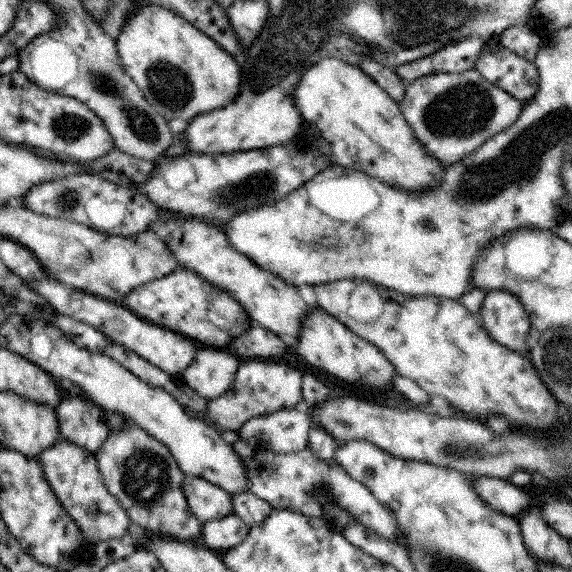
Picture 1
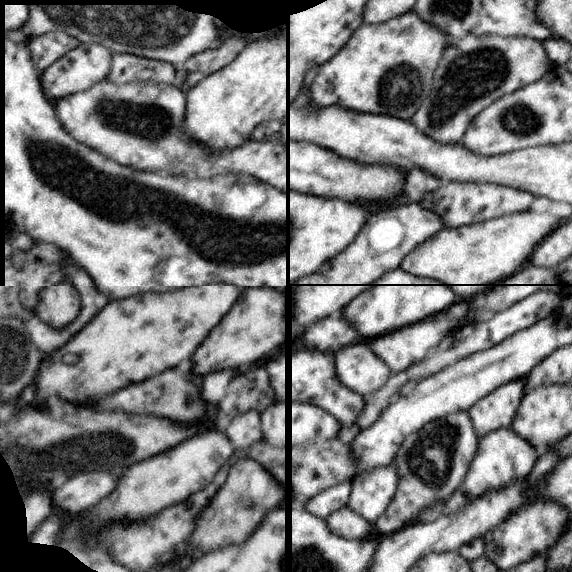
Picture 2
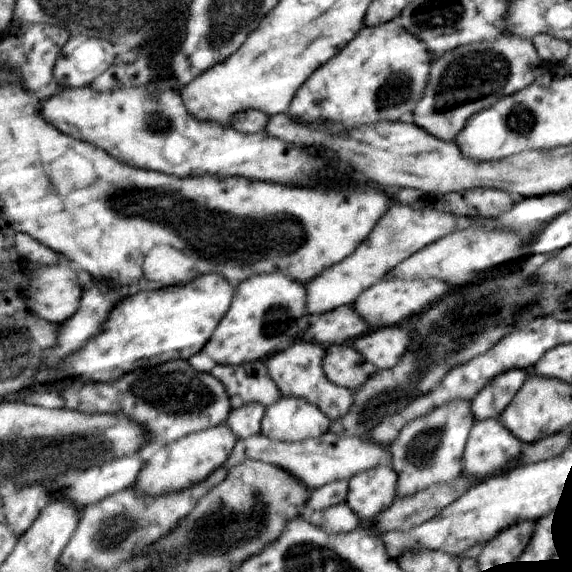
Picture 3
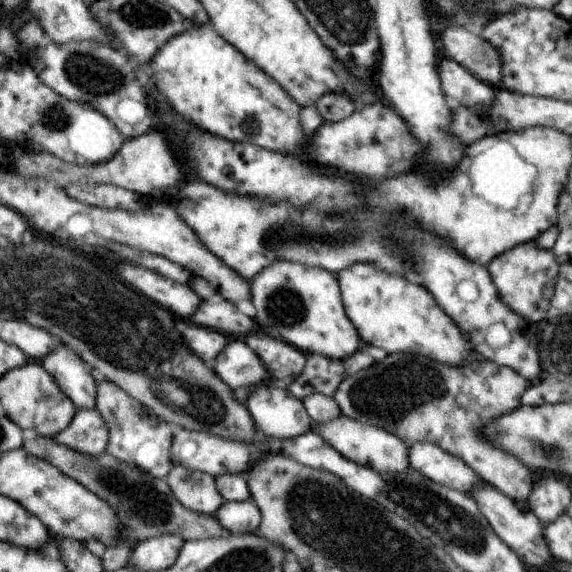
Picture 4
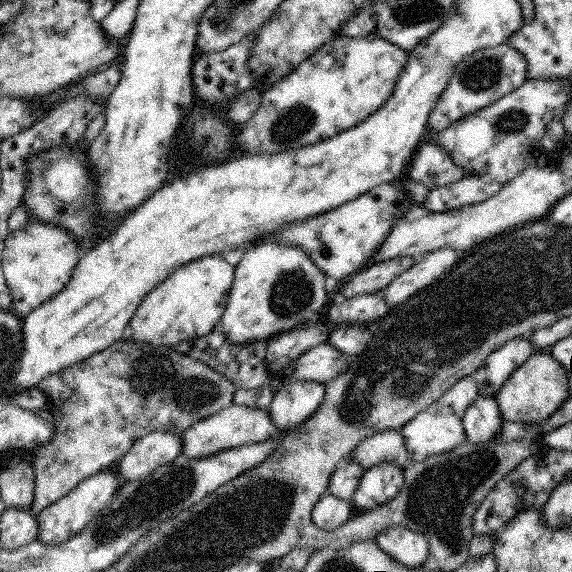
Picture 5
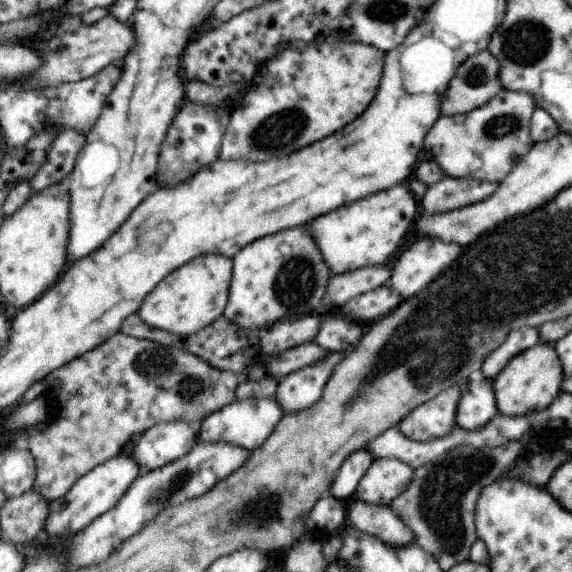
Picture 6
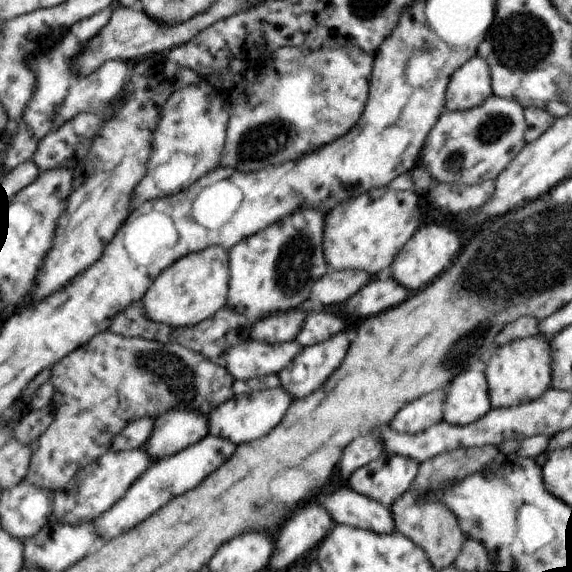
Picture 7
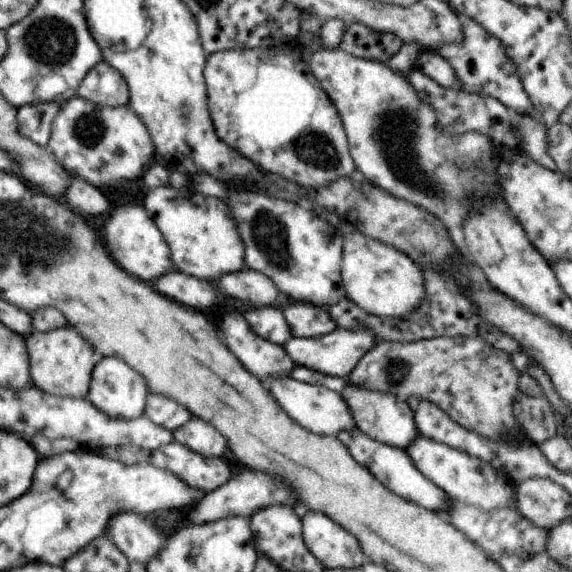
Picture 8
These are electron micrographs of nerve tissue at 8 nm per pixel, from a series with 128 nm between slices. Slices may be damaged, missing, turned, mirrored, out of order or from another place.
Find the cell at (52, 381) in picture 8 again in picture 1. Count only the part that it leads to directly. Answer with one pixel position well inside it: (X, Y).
(28, 428)

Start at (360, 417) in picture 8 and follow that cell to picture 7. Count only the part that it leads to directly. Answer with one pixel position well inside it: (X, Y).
(176, 430)

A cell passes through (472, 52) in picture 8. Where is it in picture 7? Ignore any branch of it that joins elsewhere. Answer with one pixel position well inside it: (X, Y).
(62, 94)

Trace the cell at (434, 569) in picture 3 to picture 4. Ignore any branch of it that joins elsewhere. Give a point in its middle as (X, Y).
(158, 554)

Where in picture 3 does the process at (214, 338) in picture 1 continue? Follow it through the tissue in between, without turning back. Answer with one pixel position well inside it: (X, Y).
(389, 302)

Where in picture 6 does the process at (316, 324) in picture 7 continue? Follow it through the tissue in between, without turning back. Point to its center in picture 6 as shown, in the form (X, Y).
(336, 334)

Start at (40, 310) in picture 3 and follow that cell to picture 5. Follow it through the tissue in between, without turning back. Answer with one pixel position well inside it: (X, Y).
(39, 263)

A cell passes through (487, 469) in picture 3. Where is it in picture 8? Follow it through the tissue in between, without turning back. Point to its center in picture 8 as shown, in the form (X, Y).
(116, 392)

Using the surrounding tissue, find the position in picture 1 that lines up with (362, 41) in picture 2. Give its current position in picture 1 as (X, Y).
(212, 44)

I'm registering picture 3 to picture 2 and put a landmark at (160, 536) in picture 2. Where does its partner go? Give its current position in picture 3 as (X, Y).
(161, 537)

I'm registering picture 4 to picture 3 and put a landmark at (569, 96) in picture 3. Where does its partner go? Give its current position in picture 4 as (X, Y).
(2, 96)

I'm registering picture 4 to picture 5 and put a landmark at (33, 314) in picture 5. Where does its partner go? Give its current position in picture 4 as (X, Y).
(538, 314)

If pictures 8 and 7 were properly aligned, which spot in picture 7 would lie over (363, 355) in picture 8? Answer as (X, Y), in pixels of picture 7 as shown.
(208, 355)

